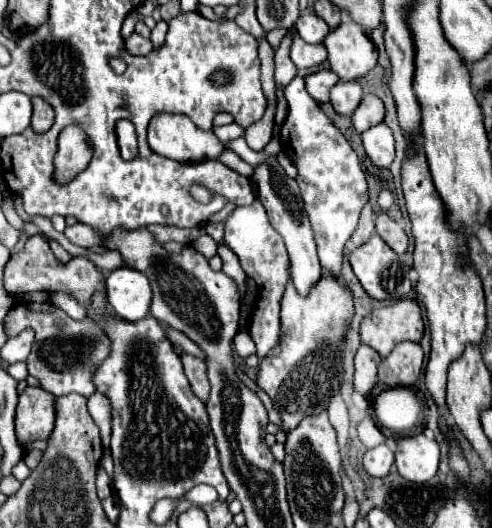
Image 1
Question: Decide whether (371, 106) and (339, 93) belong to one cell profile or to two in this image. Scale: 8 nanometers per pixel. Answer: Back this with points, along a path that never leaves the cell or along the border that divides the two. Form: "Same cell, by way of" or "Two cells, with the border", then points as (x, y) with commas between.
Two cells, with the border (352, 116), (352, 114), (357, 110), (359, 103), (361, 103), (361, 101), (363, 100), (364, 94)

